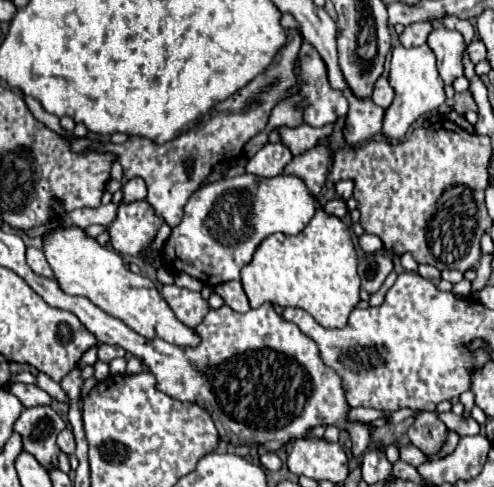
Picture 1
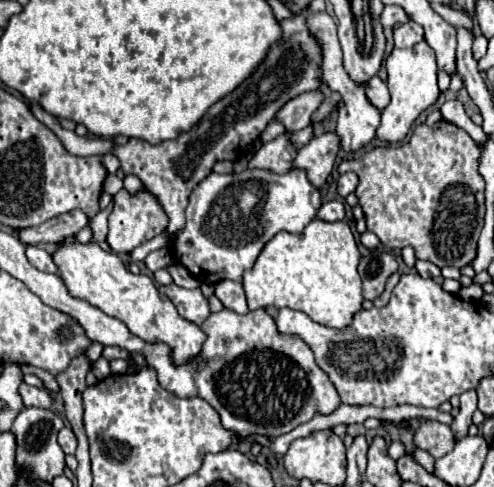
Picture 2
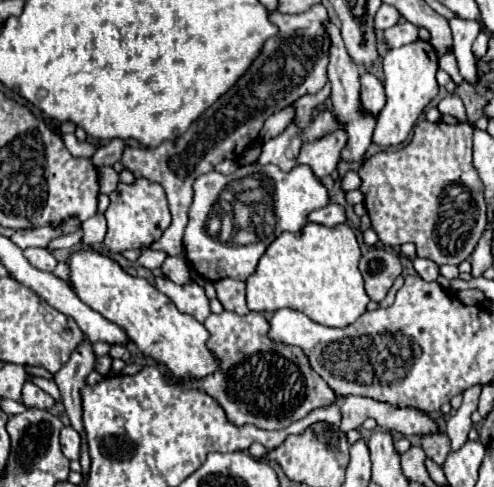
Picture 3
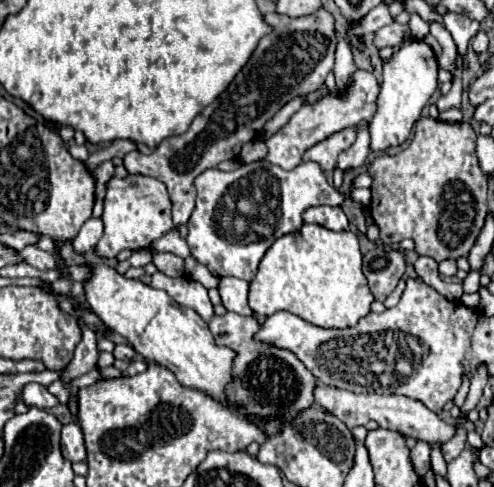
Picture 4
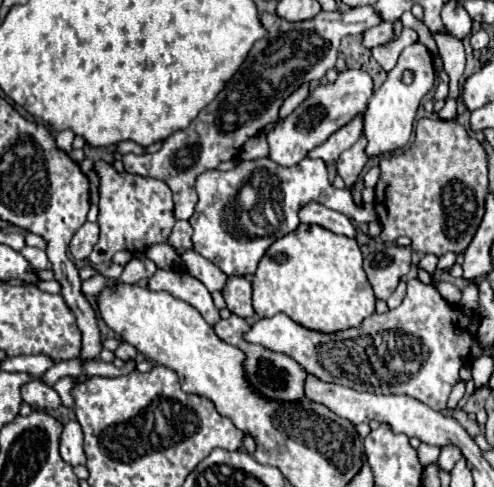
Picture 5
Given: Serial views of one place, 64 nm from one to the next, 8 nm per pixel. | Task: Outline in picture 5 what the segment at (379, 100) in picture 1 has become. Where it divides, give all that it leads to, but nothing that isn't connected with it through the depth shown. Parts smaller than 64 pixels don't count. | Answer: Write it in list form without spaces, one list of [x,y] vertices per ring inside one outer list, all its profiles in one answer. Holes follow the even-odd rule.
[[[348,70],[338,74],[338,80],[334,84],[318,86],[300,108],[296,108],[282,124],[278,124],[272,132],[268,132],[268,146],[270,146],[270,160],[274,160],[280,166],[296,166],[306,154],[324,144],[330,134],[346,126],[352,118],[364,116],[368,108],[368,100],[374,94],[374,84],[368,72],[364,70]]]

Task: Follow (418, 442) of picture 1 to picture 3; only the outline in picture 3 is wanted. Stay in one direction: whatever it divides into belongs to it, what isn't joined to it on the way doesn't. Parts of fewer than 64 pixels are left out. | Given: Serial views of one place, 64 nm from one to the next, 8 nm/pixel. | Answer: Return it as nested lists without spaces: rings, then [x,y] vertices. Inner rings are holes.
[[[438,430],[436,434],[422,434],[420,446],[428,458],[432,458],[438,466],[442,466],[450,452],[450,438],[444,430]]]

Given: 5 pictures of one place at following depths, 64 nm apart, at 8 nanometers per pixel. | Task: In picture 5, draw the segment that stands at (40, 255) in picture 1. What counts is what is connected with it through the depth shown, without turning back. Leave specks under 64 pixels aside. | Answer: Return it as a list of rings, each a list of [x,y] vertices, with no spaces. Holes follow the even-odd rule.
[[[26,246],[26,248],[22,248],[22,252],[20,252],[36,270],[48,270],[50,268],[50,262],[48,262],[48,256],[46,256],[46,252],[44,250],[40,250],[40,248],[32,248],[32,246]]]

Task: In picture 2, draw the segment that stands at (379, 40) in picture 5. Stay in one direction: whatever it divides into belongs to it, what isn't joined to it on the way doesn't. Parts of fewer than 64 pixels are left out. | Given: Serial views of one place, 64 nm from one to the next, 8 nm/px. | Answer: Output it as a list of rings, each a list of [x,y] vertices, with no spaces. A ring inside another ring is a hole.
[[[408,22],[408,24],[402,24],[400,28],[394,30],[394,42],[396,42],[396,48],[410,48],[418,42],[424,40],[424,28],[416,22]]]

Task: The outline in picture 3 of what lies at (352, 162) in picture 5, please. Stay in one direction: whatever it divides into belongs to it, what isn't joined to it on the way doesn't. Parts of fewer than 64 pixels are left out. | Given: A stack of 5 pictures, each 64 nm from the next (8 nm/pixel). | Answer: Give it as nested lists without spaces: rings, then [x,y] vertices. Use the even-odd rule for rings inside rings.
[[[326,20],[322,26],[330,36],[330,62],[328,62],[328,82],[332,86],[330,100],[334,104],[336,118],[342,124],[342,130],[348,134],[348,142],[342,150],[342,160],[360,162],[364,158],[364,152],[372,144],[376,116],[368,114],[360,102],[360,72],[356,72],[356,64],[352,64],[352,60],[348,60],[348,52],[344,52],[344,42],[340,40],[340,28],[334,26],[330,20]]]

